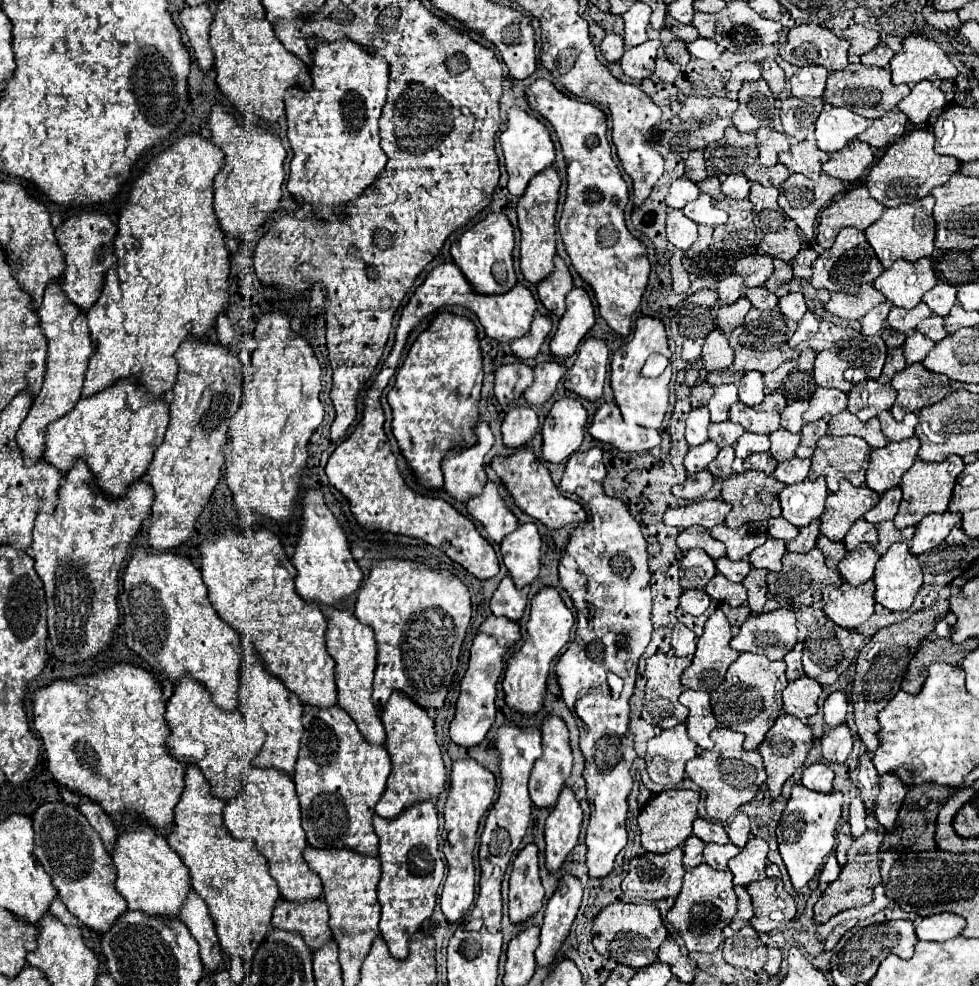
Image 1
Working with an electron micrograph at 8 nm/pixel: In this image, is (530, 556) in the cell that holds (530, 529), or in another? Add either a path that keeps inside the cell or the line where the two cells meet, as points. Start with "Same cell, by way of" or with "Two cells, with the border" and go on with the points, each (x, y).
Same cell, by way of (524, 543)

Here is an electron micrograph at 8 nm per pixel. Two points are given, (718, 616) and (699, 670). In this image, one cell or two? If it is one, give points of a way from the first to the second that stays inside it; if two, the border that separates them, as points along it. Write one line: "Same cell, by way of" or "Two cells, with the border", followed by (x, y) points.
Same cell, by way of (710, 644)

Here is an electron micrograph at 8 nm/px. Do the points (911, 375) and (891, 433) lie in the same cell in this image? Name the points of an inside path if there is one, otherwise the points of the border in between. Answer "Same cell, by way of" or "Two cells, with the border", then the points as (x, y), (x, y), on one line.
Two cells, with the border (890, 411), (892, 416), (899, 421), (902, 421), (904, 416), (910, 412), (917, 413)

